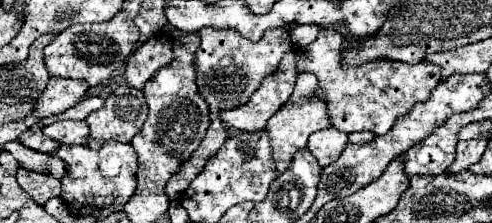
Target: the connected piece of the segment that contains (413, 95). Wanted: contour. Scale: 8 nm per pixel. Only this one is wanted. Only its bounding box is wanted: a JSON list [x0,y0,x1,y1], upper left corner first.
[296,29,440,135]

